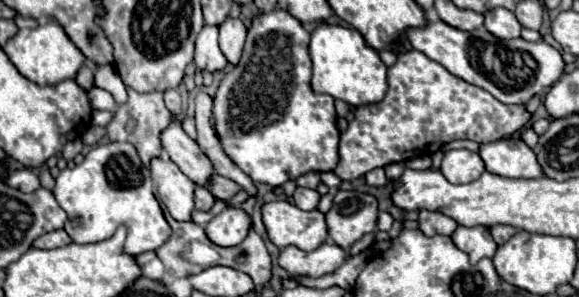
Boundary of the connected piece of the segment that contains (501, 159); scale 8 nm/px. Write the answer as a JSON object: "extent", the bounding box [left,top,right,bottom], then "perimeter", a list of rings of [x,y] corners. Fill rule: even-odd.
{"extent":[478,137,540,177],"perimeter":[[[504,137],[488,143],[480,143],[478,155],[482,157],[486,171],[500,177],[540,177],[540,167],[532,149],[518,137]]]}

